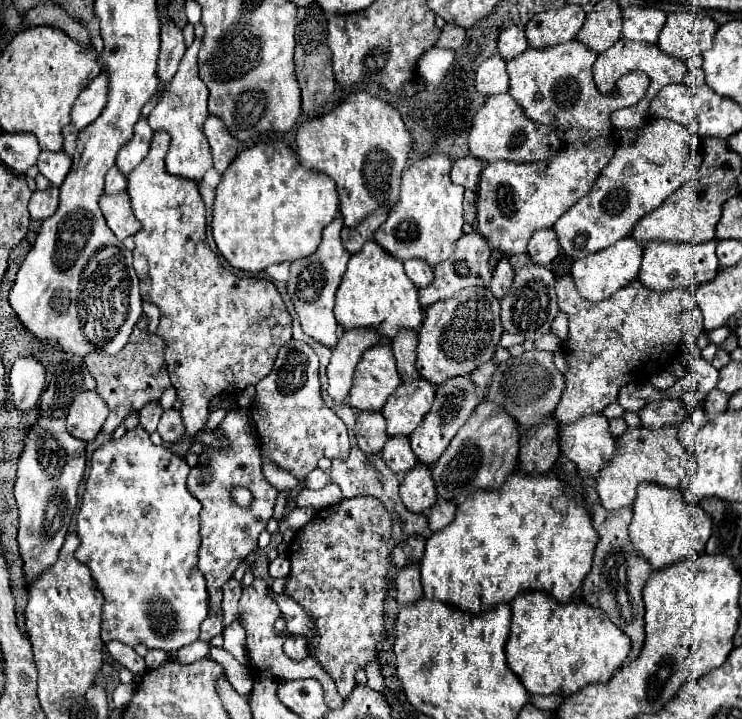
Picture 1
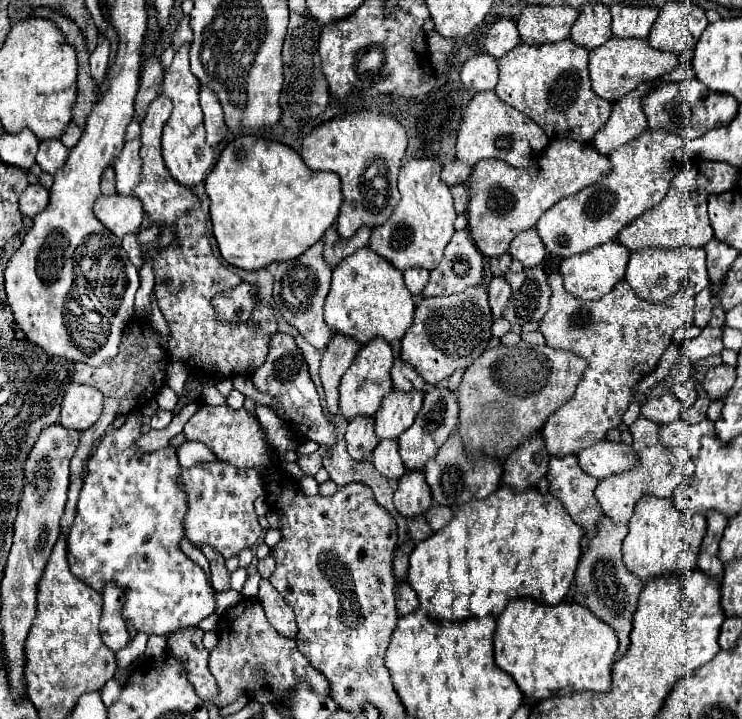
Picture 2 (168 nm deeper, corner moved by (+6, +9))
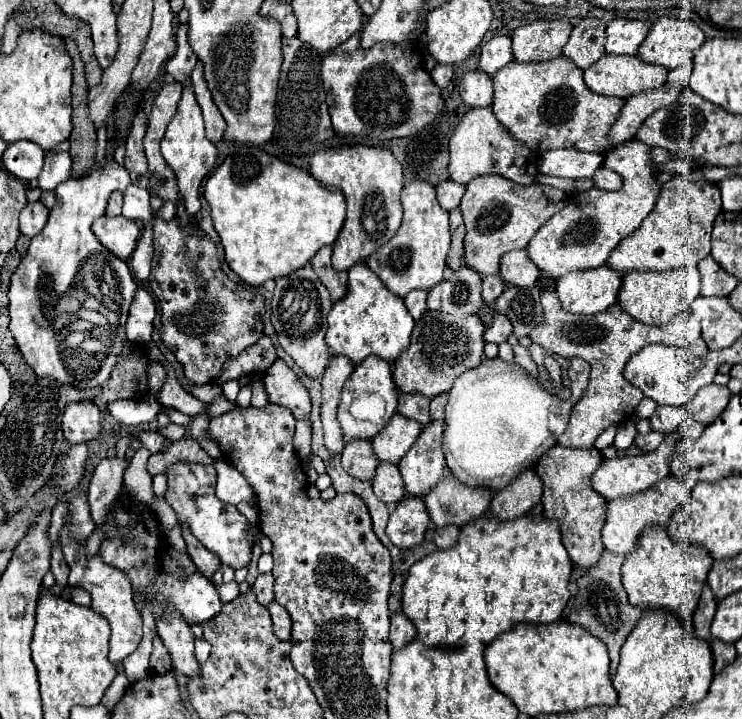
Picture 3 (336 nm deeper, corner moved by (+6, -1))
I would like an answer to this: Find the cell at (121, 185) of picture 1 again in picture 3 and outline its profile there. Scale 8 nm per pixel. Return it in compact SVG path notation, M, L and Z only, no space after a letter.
M112 191L110 199L108 199L106 213L108 213L110 217L114 217L114 215L120 215L120 209L122 209L122 193L120 193L120 191Z

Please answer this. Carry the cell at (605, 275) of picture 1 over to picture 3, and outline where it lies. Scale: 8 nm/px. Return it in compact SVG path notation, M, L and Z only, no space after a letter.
M602 265L596 269L570 271L556 281L560 303L570 313L592 315L608 309L618 301L622 273Z

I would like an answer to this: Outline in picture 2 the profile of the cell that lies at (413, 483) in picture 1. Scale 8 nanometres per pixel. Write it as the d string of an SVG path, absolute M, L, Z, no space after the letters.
M404 473L394 493L394 505L396 511L404 517L418 517L430 509L432 493L428 489L428 483L424 481L424 473Z

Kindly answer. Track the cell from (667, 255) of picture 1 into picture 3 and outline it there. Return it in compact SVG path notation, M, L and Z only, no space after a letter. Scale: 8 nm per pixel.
M678 267L672 271L630 271L622 279L618 303L640 323L666 325L682 311L692 313L690 305L696 297L700 297L700 285L702 281L698 267Z

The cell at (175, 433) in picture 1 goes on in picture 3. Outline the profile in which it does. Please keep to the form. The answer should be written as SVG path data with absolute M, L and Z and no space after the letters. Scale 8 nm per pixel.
M142 431L138 433L138 439L142 441L142 445L150 451L150 453L158 453L164 445L164 437L158 431Z

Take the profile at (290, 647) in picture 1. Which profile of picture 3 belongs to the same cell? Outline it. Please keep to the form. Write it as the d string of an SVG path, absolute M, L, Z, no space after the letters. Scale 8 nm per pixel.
M276 601L268 603L268 611L270 611L272 623L274 623L276 637L282 639L282 641L290 641L290 635L292 635L292 619L290 619L288 611L280 603L276 603Z

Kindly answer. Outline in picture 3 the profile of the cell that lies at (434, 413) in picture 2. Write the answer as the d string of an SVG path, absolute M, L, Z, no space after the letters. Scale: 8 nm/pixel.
M430 421L412 449L400 459L398 467L404 479L404 487L410 495L422 497L444 477L446 459L442 451L442 421Z

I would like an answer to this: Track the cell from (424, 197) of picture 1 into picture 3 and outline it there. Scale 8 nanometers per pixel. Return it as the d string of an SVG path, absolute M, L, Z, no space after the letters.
M408 181L400 193L404 205L404 219L396 235L376 249L366 265L382 279L382 283L396 295L404 297L412 289L430 289L442 281L442 271L446 263L446 253L450 249L450 227L448 211L444 211L436 199L436 189L424 181Z

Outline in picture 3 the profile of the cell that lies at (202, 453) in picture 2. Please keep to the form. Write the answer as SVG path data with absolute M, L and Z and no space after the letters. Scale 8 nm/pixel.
M214 459L214 469L218 473L218 481L220 481L220 499L224 503L254 503L254 491L248 485L248 481L224 459Z

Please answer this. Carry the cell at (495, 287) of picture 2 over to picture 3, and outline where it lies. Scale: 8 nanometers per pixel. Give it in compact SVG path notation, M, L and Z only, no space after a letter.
M494 313L494 319L490 321L484 339L488 343L502 343L508 339L508 335L512 333L512 325L508 323L508 319L502 313Z

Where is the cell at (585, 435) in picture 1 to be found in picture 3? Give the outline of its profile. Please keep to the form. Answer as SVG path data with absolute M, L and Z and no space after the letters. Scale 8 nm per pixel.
M666 435L660 449L656 449L652 453L644 453L644 455L636 455L636 457L634 455L622 455L622 457L614 457L614 459L602 459L600 467L592 475L594 491L600 493L608 501L616 499L616 497L626 497L626 495L646 491L650 485L658 483L662 477L666 477L670 473L670 461L672 461L674 451L680 443L682 443L680 435Z

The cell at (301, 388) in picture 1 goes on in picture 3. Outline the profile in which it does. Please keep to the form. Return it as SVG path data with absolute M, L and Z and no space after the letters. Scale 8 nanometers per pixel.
M276 359L272 367L264 373L264 387L268 393L268 401L276 405L284 405L292 411L298 421L310 421L310 395L296 373L282 361Z

